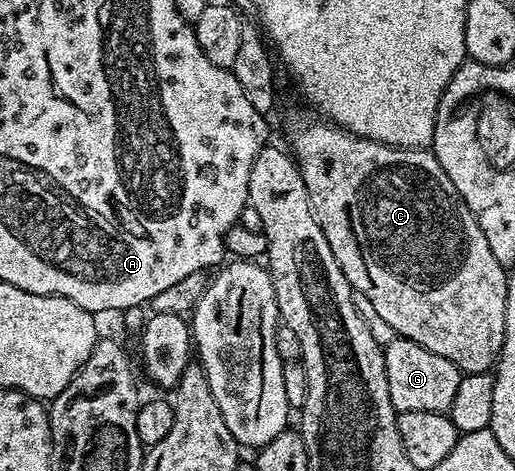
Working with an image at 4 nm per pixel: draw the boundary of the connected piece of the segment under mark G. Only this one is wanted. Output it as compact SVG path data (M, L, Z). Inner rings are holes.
M397 337L383 347L385 357L385 377L389 381L389 401L393 401L396 412L437 411L447 413L457 394L461 372L453 361L429 353L413 341Z

